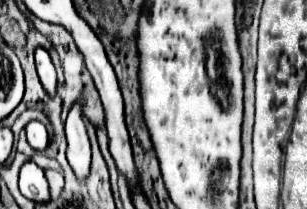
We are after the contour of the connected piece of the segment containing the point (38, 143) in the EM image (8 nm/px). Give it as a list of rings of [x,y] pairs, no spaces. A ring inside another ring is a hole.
[[[32,120],[28,122],[26,126],[26,136],[28,136],[28,144],[34,148],[34,150],[44,150],[46,144],[48,144],[48,130],[42,122],[38,120]]]

